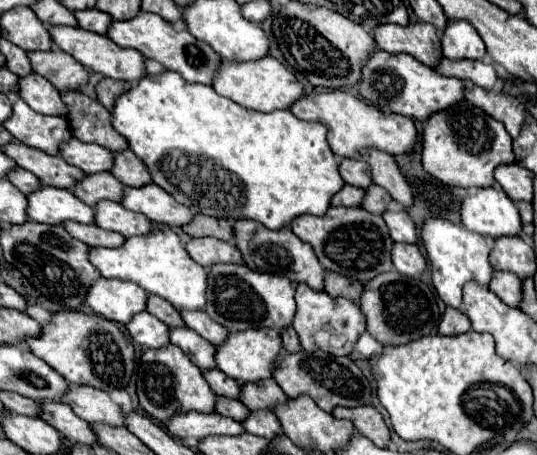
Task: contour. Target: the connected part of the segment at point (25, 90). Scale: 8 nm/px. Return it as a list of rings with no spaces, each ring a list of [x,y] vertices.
[[[28,73],[26,77],[20,77],[18,95],[34,111],[42,115],[60,115],[60,117],[66,115],[66,105],[62,103],[56,87],[36,73]]]

